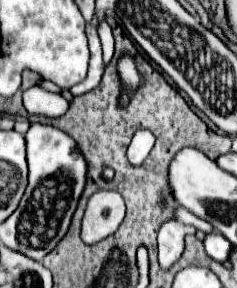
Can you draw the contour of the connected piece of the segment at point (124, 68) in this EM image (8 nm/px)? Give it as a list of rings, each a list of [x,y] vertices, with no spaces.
[[[123,56],[119,60],[119,76],[121,76],[121,82],[125,84],[125,92],[121,94],[121,104],[126,107],[133,88],[137,88],[137,84],[141,84],[141,76],[137,74],[137,68],[135,68],[135,62],[131,56]]]

